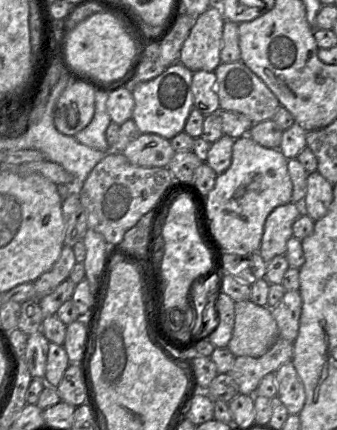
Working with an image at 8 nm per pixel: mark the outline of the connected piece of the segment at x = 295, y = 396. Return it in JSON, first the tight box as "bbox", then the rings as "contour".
{"bbox":[276,362,305,414],"contour":[[[292,362],[283,364],[276,372],[277,397],[285,405],[289,414],[301,412],[305,404],[304,386]]]}

